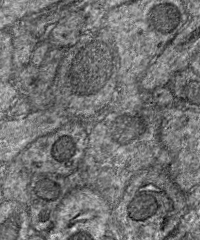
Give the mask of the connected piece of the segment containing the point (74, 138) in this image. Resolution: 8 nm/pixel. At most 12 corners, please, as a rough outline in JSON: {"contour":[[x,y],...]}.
{"contour":[[71,121],[20,153],[30,174],[66,177],[89,127]]}

